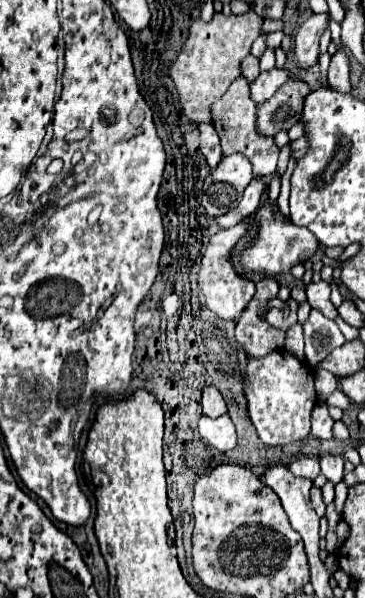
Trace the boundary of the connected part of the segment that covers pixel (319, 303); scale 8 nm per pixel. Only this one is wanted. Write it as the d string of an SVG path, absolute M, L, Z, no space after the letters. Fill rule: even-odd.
M318 281L318 283L310 283L306 287L306 295L308 295L308 303L322 311L328 319L334 319L338 315L336 305L330 301L330 285L326 281Z

